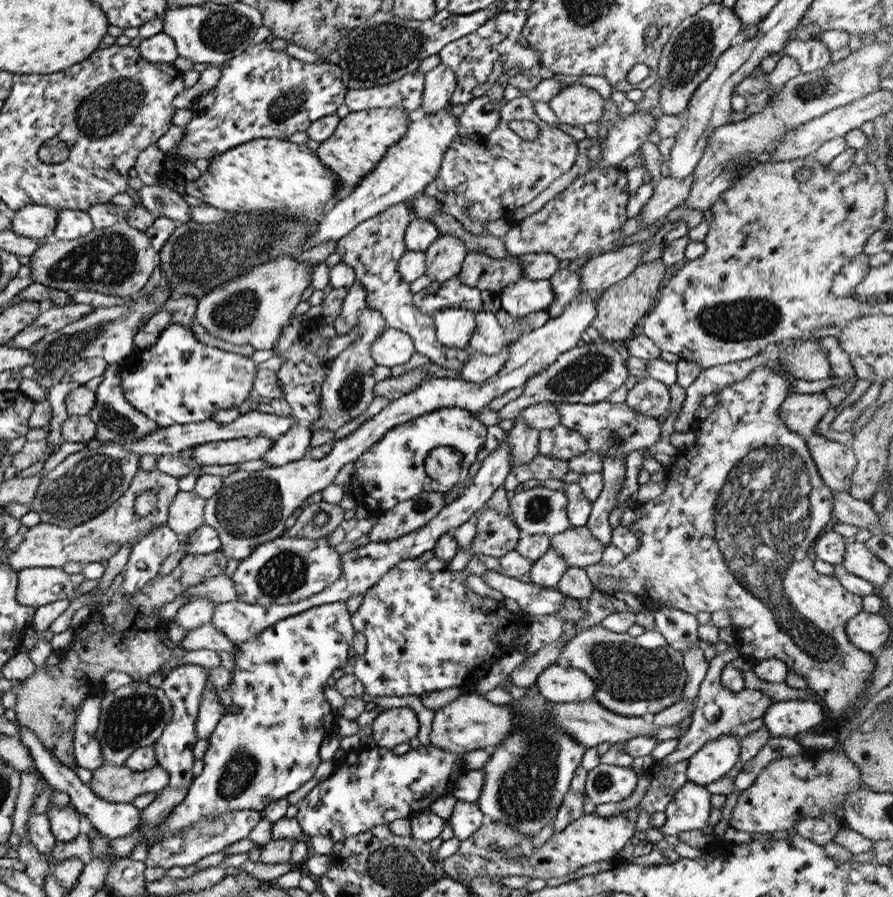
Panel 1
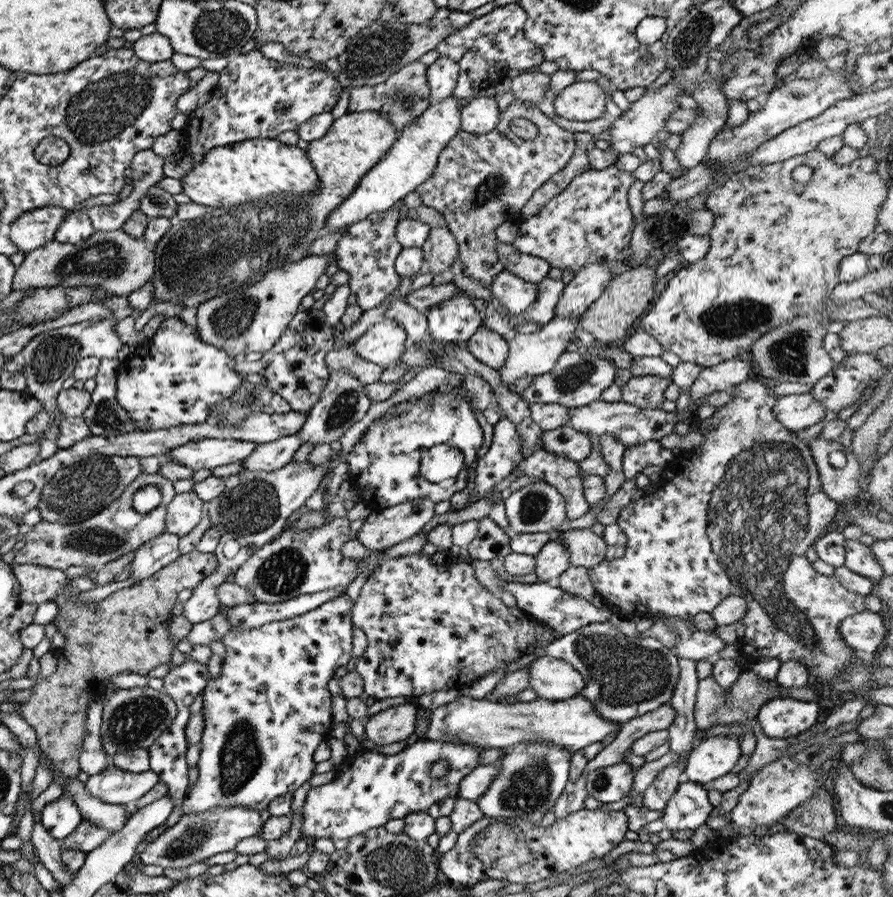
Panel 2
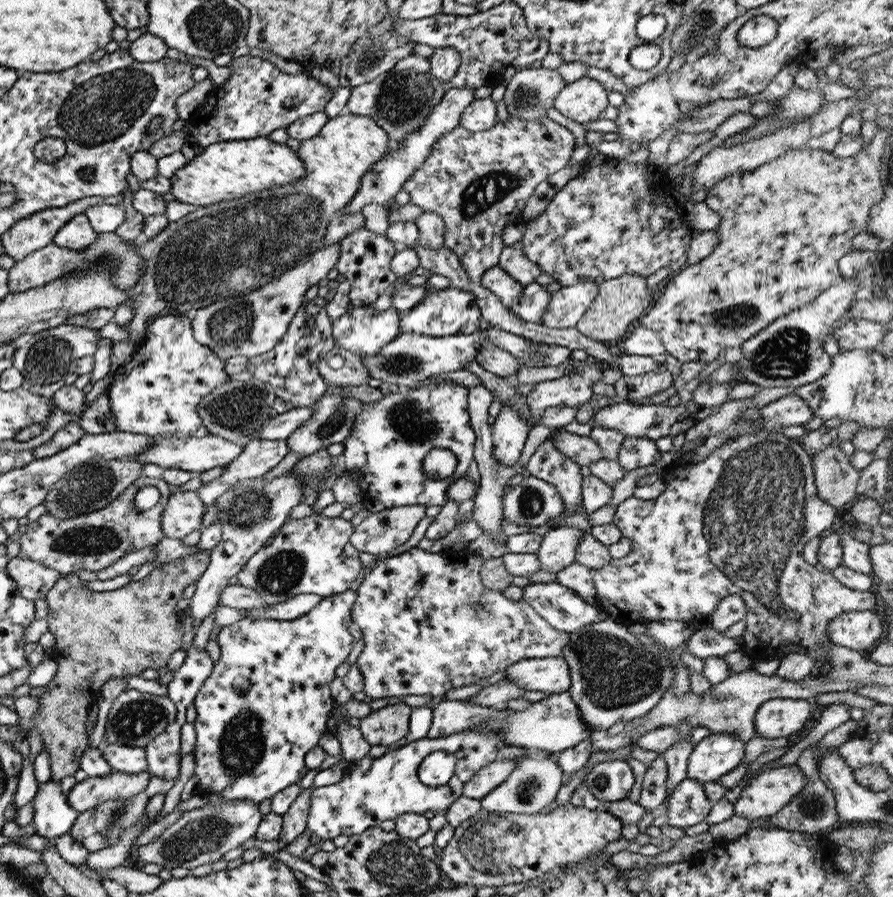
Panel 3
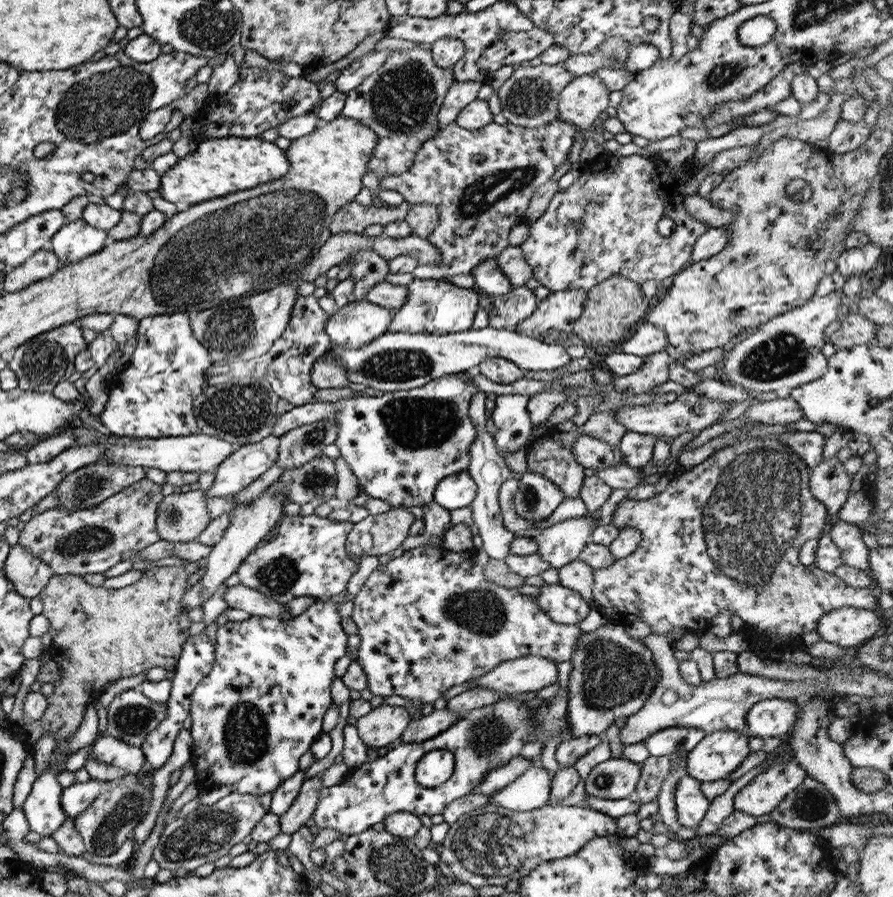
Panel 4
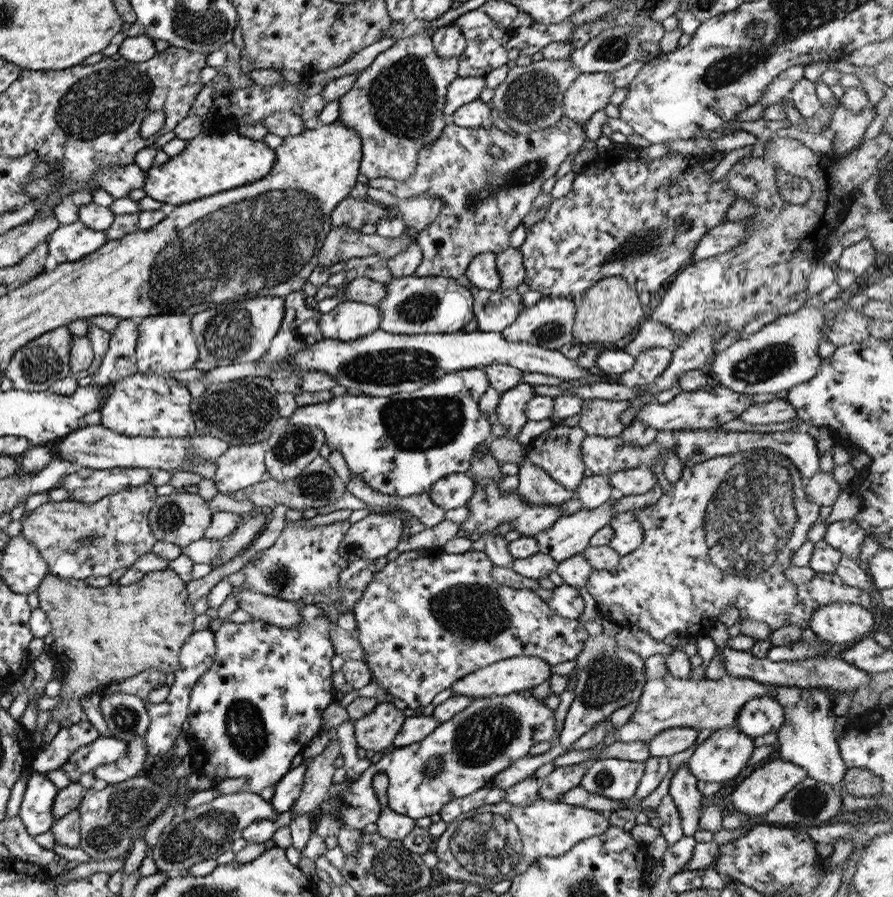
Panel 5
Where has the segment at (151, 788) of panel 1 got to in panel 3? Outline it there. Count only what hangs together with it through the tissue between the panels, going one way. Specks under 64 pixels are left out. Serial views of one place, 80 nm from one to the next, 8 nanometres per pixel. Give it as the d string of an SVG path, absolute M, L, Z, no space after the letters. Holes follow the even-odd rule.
M112 770L107 776L91 776L76 782L66 793L66 801L80 813L106 800L135 796L144 790L148 780L147 770L137 774Z

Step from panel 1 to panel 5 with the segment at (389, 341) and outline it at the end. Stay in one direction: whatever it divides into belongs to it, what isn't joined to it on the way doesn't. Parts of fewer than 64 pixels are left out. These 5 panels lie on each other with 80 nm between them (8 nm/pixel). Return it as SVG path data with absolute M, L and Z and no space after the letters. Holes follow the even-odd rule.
M341 301L329 312L320 314L317 326L323 339L331 339L338 341L350 341L372 333L378 328L381 315L376 305L363 304L355 301Z

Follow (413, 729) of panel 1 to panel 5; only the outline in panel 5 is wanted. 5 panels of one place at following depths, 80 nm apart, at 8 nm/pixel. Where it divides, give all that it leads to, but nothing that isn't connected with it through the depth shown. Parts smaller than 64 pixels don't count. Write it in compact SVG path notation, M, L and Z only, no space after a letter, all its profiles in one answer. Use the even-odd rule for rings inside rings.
M376 703L369 714L353 721L353 738L355 738L356 745L359 748L364 748L372 757L378 755L381 750L391 744L393 737L399 732L404 720L403 712L397 709L392 703Z

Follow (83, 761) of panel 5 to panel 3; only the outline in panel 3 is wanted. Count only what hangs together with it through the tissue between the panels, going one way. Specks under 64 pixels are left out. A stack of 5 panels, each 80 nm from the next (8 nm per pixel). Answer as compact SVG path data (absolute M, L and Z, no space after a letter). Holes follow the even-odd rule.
M104 741L98 748L101 757L113 771L137 774L148 768L144 749L121 746L120 744L109 744Z

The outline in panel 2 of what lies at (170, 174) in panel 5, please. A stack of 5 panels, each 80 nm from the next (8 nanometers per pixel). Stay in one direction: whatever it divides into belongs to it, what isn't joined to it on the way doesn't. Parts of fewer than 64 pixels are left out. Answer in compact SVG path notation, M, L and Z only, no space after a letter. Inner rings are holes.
M252 139L205 153L202 160L180 178L181 193L204 207L243 205L273 195L310 195L318 189L312 164L303 150L276 139Z

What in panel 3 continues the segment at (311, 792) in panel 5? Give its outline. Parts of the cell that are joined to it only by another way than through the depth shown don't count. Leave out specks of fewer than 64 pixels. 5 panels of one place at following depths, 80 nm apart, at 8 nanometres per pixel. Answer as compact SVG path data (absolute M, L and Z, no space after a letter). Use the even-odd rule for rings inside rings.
M312 787L301 789L287 812L281 815L282 829L278 838L275 838L282 842L280 849L284 849L286 844L306 838L306 818L309 812Z

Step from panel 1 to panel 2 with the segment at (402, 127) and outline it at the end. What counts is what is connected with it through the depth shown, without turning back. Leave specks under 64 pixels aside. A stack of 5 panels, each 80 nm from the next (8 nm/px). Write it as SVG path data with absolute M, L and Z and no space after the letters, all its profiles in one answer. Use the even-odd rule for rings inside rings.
M347 112L340 116L339 118L333 119L329 130L322 138L319 140L313 140L309 143L305 154L312 164L312 169L315 171L318 180L318 189L311 193L310 195L286 195L285 193L280 195L273 195L270 197L261 197L254 201L247 201L243 205L226 206L226 207L208 207L207 210L200 216L194 219L173 221L172 225L169 227L167 232L163 233L163 236L158 238L158 241L154 244L152 248L153 257L153 274L150 278L151 285L153 285L152 296L155 301L165 301L172 302L173 304L181 304L185 308L189 306L197 306L214 296L219 296L223 294L226 289L231 289L239 287L239 285L249 285L251 282L257 282L261 275L265 275L265 272L269 271L271 268L277 268L281 266L284 262L297 262L301 260L307 252L308 246L317 239L321 233L324 231L324 225L329 213L338 205L345 200L345 197L349 196L353 192L354 187L361 180L364 172L367 172L393 145L393 142L397 140L399 136L399 131L395 131L393 124L389 124L388 120L381 116L379 112Z

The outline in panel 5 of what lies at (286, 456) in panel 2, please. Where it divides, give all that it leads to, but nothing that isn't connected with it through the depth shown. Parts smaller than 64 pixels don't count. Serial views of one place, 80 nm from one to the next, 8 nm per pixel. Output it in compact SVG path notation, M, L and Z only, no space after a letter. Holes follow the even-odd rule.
M264 440L248 445L231 445L216 458L212 482L217 494L233 494L262 480L266 473L263 464L265 443Z

